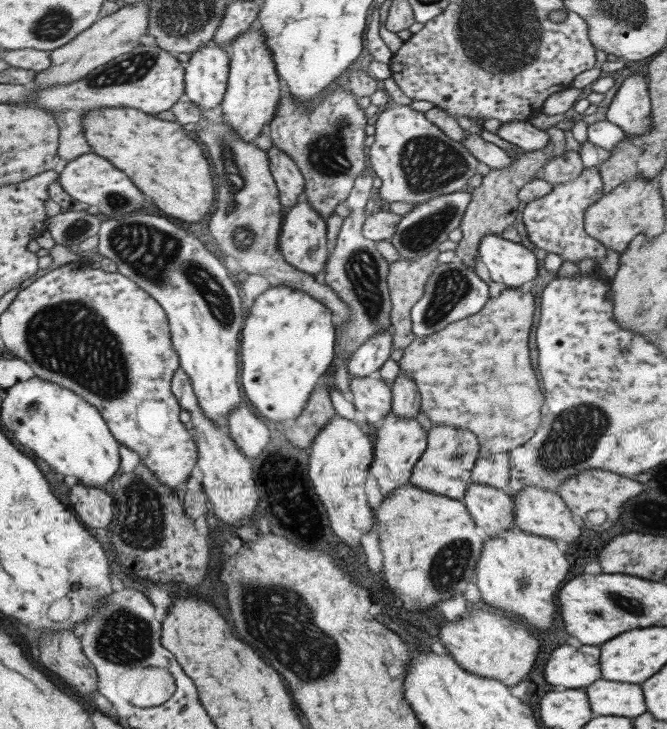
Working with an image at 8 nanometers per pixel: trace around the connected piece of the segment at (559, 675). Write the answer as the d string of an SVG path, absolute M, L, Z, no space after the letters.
M559 646L551 652L543 678L555 689L581 689L599 678L599 648Z

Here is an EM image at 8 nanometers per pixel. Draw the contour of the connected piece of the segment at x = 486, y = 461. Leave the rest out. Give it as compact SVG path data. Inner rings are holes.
M493 453L477 457L470 472L470 481L483 483L496 489L504 489L509 482L509 453Z

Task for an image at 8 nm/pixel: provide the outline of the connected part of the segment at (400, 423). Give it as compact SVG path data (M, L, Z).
M390 411L381 421L383 423L377 429L373 443L373 458L368 471L375 479L380 494L385 496L389 491L408 482L413 465L426 448L426 433L415 417L397 417Z

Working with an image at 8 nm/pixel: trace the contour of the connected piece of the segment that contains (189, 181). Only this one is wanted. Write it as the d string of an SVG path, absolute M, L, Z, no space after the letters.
M97 108L89 110L83 120L83 135L93 153L108 160L117 170L129 176L133 184L165 214L179 218L183 222L195 224L203 220L213 206L215 188L214 176L211 174L210 163L205 151L197 139L182 129L182 125L175 122L156 118L154 115L145 114L134 108Z

